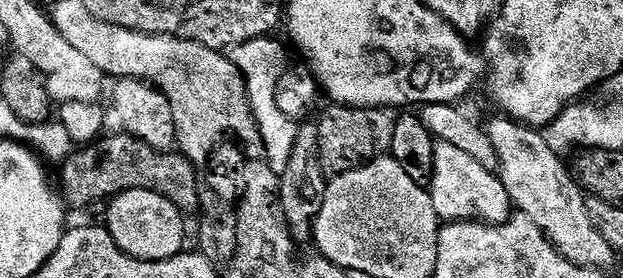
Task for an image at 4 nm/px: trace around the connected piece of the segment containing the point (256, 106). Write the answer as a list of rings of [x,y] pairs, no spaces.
[[[261,38],[240,44],[237,48],[231,49],[230,55],[248,83],[248,97],[264,139],[264,149],[268,154],[268,161],[273,170],[279,174],[286,170],[292,157],[294,144],[298,138],[298,124],[297,121],[286,118],[286,114],[282,114],[282,110],[278,110],[278,98],[276,97],[278,78],[282,78],[286,59],[284,60],[283,46],[272,39],[276,38]]]

